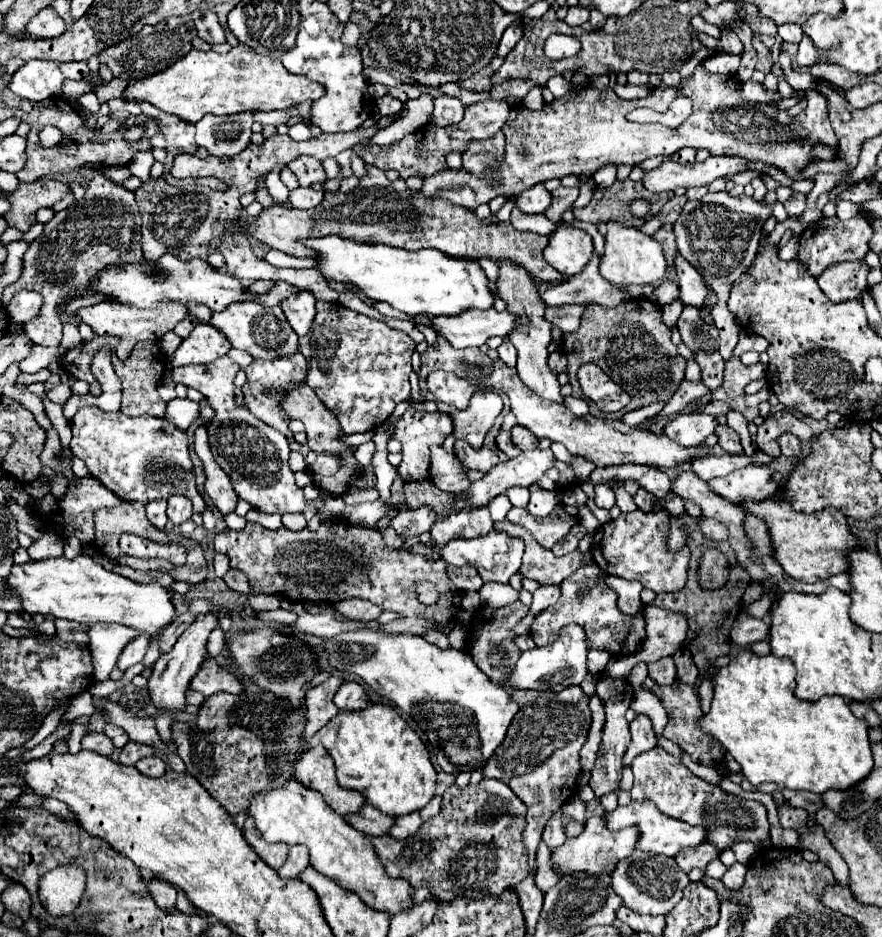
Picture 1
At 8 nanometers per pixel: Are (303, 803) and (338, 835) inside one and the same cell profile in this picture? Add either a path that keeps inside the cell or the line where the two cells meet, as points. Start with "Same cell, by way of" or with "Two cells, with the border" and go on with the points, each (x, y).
Same cell, by way of (317, 824)

